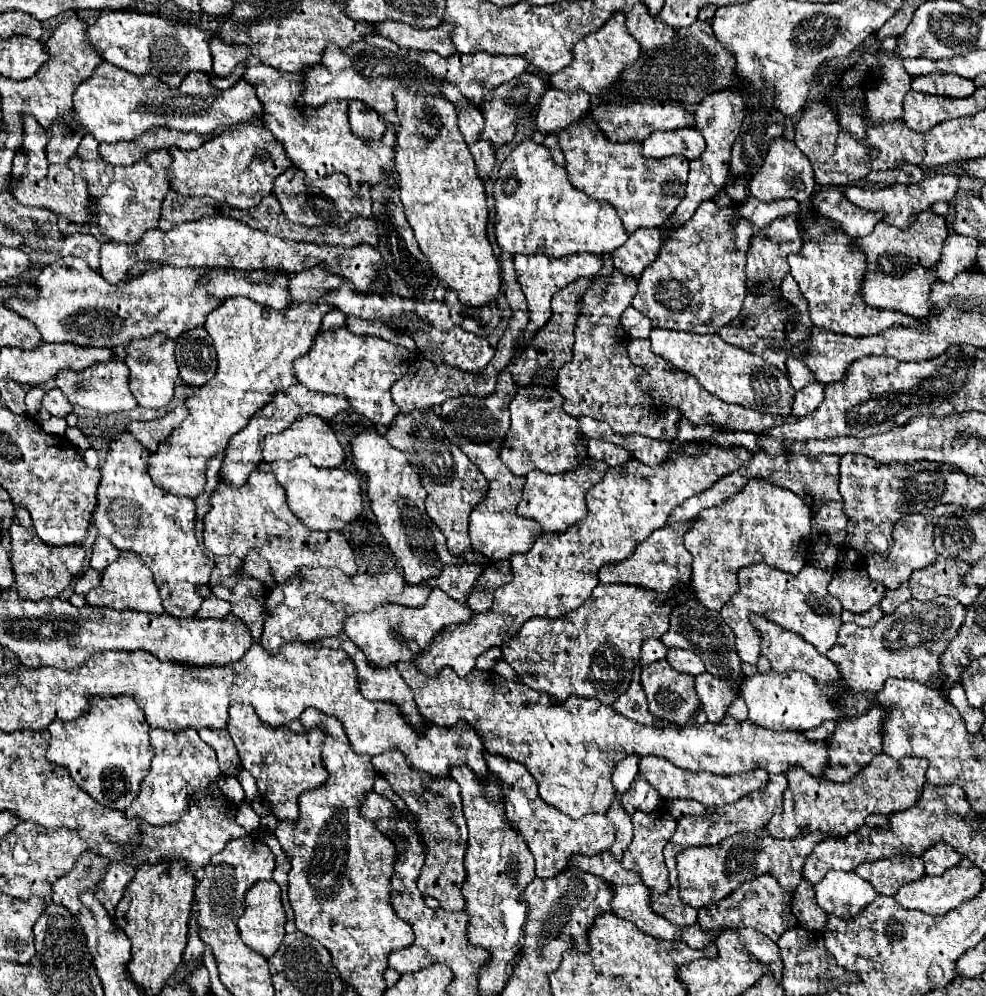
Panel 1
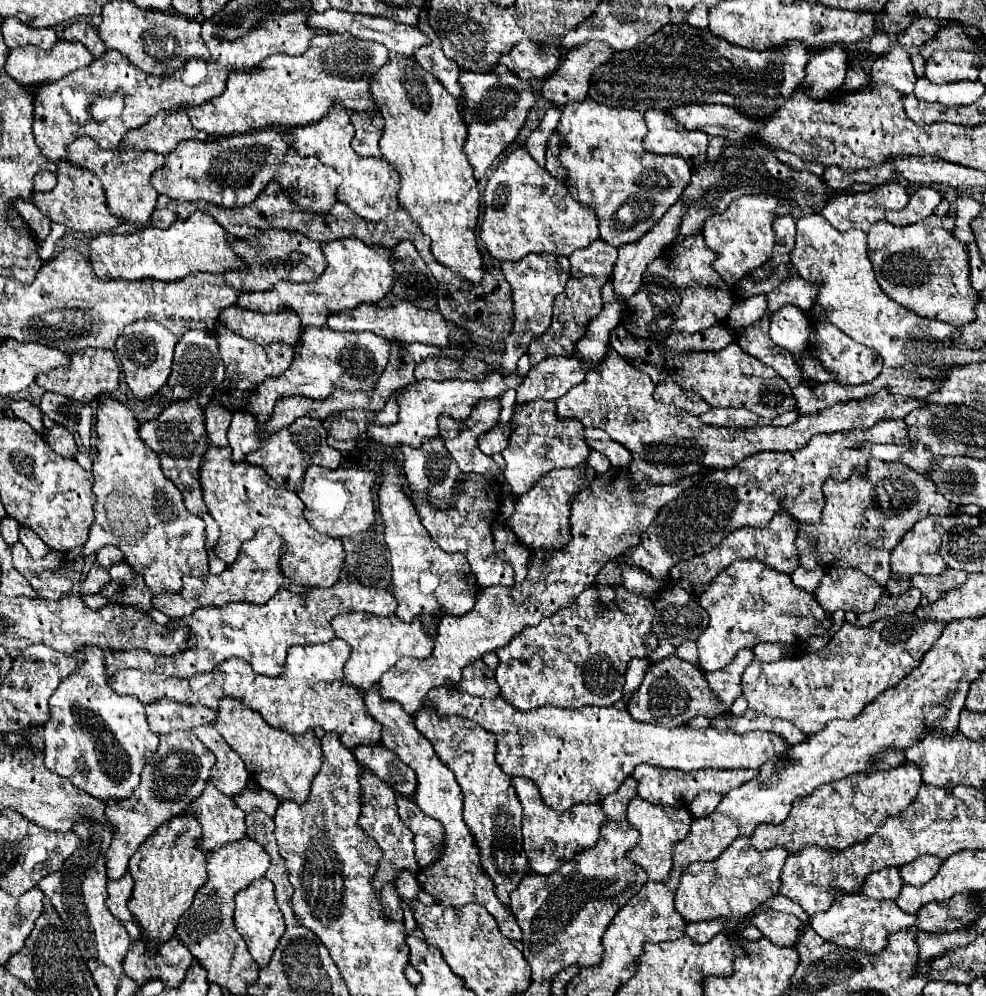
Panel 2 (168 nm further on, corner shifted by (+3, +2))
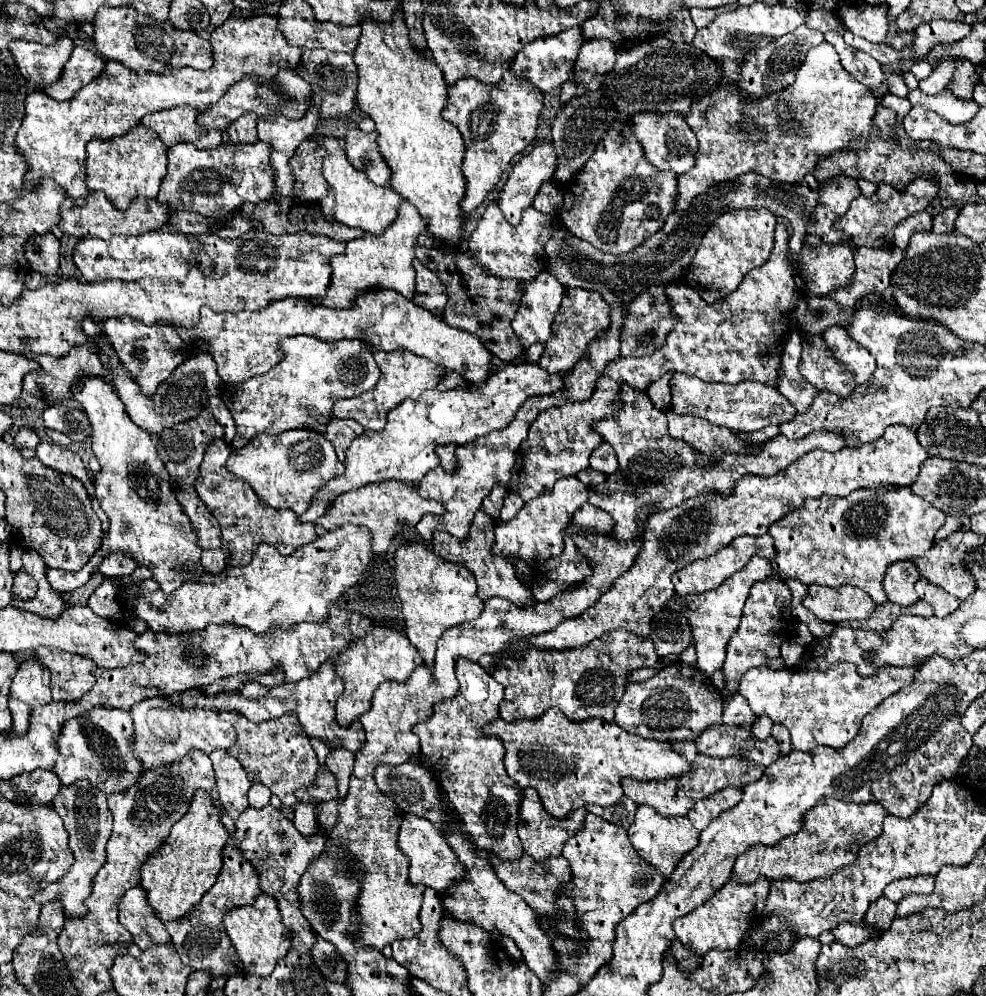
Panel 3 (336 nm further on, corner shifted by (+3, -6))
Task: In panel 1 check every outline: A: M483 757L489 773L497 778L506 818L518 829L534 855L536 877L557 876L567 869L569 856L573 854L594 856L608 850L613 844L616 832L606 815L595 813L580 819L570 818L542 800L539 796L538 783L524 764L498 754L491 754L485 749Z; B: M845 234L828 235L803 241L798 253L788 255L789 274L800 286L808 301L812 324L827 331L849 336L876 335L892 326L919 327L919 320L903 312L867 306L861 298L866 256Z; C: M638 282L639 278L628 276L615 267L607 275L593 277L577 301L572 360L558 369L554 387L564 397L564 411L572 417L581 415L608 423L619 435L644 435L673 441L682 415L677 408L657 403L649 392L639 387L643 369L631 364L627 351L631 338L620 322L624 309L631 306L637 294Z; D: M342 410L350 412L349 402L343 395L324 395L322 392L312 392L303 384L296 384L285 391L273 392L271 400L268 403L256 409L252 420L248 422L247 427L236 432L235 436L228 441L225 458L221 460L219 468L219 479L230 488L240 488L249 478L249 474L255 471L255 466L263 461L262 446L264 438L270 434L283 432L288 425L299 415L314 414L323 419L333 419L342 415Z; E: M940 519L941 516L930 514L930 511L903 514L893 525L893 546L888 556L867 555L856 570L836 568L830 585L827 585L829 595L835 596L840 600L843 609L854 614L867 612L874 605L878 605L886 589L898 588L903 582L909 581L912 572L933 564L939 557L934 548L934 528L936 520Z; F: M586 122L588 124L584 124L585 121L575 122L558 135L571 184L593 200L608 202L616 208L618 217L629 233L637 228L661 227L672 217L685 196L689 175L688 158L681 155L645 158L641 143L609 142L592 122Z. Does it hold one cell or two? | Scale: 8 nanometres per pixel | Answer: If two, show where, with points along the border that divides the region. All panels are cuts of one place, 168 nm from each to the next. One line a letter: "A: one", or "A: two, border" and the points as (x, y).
A: one
B: one
C: one
D: one
E: two, border (863, 562), (867, 575), (871, 579), (881, 582), (887, 588)
F: one

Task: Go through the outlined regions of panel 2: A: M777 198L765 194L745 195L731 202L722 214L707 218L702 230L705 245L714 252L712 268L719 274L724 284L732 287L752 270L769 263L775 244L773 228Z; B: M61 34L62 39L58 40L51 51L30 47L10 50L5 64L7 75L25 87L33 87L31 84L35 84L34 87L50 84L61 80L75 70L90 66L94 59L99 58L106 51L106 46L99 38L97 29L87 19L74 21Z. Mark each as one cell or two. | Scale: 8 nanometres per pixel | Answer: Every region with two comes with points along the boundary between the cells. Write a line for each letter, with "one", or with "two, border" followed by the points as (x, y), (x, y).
A: one
B: two, border (62, 39), (78, 40), (94, 58)

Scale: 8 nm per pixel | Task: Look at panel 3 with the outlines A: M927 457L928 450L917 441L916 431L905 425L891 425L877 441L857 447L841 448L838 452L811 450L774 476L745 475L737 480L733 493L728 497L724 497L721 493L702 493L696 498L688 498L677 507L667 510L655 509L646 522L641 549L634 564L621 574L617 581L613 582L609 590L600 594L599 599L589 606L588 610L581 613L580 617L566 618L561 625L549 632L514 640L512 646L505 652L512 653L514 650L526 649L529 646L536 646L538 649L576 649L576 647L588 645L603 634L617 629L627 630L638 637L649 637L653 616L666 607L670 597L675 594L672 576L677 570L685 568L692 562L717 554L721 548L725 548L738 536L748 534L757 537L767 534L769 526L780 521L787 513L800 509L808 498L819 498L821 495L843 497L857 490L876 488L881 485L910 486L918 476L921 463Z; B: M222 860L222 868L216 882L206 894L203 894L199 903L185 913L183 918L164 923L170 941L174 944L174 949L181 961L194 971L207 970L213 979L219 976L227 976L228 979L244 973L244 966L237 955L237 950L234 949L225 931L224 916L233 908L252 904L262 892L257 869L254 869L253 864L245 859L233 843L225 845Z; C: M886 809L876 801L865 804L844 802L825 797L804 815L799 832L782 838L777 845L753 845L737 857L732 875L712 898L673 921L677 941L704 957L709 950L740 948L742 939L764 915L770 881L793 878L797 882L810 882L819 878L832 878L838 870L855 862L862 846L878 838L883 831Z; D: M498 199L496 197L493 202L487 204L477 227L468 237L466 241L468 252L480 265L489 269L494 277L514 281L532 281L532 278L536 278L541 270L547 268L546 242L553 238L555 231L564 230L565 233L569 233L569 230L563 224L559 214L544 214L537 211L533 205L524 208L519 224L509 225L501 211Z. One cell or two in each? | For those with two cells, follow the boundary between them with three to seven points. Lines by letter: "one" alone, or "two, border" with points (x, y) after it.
A: one
B: one
C: two, border (733, 874), (739, 882), (746, 884), (750, 884), (759, 876), (764, 876), (769, 881)
D: one

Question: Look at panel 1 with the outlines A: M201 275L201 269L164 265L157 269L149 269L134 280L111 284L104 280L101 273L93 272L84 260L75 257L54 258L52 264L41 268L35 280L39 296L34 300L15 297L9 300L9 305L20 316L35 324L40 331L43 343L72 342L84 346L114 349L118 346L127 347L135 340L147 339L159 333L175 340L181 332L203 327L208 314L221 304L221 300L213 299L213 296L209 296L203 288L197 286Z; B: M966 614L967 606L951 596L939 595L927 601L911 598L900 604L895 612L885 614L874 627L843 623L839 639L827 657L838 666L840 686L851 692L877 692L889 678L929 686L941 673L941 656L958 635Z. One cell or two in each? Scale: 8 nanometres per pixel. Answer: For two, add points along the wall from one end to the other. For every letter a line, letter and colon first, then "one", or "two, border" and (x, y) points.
A: one
B: one

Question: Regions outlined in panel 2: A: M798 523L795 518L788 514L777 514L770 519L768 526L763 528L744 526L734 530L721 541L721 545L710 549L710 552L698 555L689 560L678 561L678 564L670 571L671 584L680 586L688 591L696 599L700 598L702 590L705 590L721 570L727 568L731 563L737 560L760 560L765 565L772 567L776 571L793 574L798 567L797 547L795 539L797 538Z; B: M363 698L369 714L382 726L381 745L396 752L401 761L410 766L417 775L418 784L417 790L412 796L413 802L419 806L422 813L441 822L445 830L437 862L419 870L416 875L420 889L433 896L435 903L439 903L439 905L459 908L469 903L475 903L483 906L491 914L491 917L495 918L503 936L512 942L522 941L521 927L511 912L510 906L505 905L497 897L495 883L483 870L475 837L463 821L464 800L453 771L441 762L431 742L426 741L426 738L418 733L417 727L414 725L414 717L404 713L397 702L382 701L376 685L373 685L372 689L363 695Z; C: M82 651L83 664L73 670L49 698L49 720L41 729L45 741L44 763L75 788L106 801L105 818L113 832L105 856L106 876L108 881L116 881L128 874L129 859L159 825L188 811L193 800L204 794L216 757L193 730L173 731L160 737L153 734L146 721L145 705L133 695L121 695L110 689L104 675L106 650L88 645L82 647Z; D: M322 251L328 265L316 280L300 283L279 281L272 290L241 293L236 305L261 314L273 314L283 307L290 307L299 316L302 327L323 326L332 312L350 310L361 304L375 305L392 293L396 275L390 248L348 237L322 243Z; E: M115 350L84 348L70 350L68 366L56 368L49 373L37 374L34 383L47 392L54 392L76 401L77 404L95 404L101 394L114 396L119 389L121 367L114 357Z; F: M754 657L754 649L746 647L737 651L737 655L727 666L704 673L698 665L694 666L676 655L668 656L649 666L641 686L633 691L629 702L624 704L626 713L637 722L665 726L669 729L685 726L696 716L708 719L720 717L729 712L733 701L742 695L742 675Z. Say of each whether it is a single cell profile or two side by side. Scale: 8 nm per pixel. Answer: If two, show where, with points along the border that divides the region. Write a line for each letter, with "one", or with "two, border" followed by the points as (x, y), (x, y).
A: one
B: one
C: two, border (159, 737), (155, 752), (141, 770), (138, 783), (132, 792), (121, 799), (106, 801)
D: one
E: one
F: two, border (705, 673), (704, 679), (710, 689), (728, 708)

